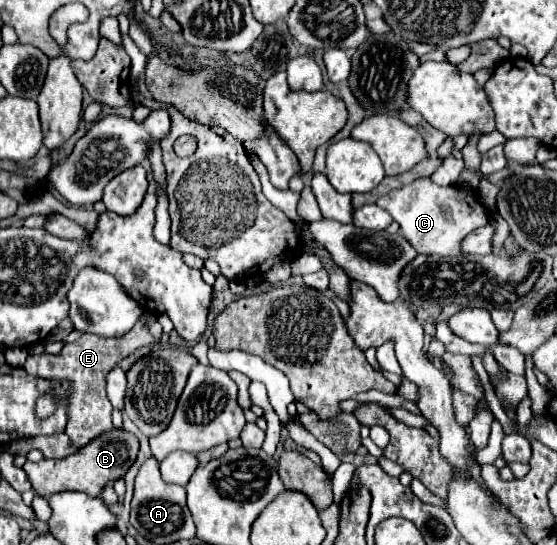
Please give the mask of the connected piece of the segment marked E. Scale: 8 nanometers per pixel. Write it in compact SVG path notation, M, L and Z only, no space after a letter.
M137 322L137 326L127 332L123 338L95 338L93 334L83 334L71 344L65 344L63 350L57 356L51 354L31 354L27 356L27 362L23 368L31 376L41 376L41 378L53 378L53 374L71 374L73 380L73 398L69 404L69 420L65 426L65 434L71 438L71 442L81 448L89 444L93 438L101 436L103 432L109 432L113 428L111 424L111 412L113 406L107 400L105 392L105 378L107 374L119 366L123 358L139 350L141 346L151 346L157 344L159 340L149 334L149 330Z

